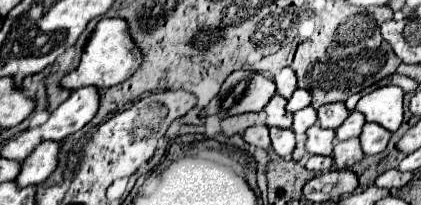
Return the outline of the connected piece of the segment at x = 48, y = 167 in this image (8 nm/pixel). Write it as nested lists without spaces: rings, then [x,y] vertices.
[[[44,142],[40,144],[24,162],[22,170],[16,178],[18,186],[42,184],[58,166],[58,154],[62,150],[62,142]]]

